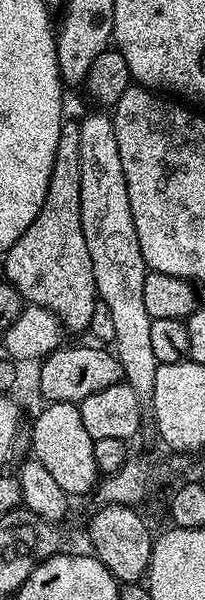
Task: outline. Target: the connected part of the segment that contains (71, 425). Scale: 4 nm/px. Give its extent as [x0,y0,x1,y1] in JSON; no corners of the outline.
[31,402,101,496]

